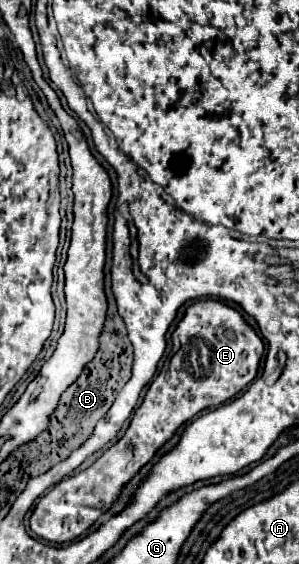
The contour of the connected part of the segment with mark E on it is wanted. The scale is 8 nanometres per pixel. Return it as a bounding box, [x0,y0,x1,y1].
[31,300,263,544]

